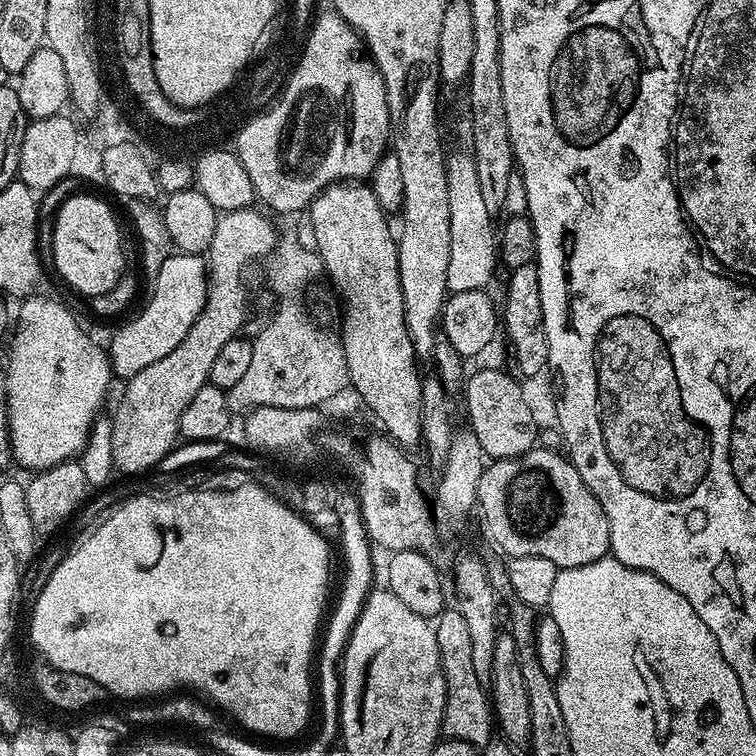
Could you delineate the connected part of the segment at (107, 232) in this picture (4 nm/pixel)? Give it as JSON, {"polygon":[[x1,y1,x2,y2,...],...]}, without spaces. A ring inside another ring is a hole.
{"polygon":[[72,196,61,206,56,216,56,229,52,232,52,260,56,263,57,274,85,298,106,294,106,290,110,290,110,286,114,286,114,282,125,275,124,244,120,241,120,228,106,201,96,196]]}

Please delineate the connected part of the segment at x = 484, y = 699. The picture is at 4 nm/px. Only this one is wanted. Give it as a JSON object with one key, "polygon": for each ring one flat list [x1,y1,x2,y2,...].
{"polygon":[[448,606,435,617,434,627,438,638,442,674,446,678,443,735,449,740,483,746,493,739,494,713,485,684,478,682,478,674,474,674,472,643,466,621,462,619,459,608]]}

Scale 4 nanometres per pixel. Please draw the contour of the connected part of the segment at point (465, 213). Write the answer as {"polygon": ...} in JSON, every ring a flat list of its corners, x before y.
{"polygon":[[470,154,464,156,451,156,449,155,446,160,446,185,449,188,449,214,450,214,450,264,446,275,446,282,448,283,448,292,461,292,462,290,478,290,479,288,487,289,488,283,492,280,492,275,495,274,496,268,498,269,498,232,492,224,494,224,493,216,486,210,486,205,482,198,482,193,478,187,478,170,474,170,474,158]]}

